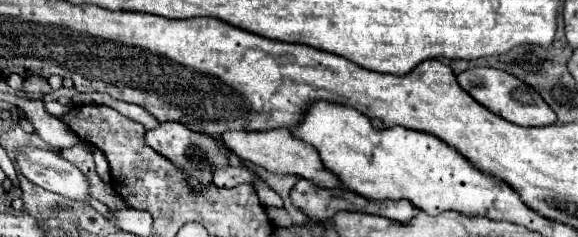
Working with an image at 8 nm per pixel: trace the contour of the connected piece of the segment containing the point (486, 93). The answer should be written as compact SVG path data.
M480 67L474 69L474 73L460 73L458 83L462 89L466 89L478 103L488 107L492 113L504 117L510 123L522 125L522 127L542 127L556 123L556 113L550 109L550 105L532 89L530 85L524 85L524 81L512 77L506 71L494 69L494 67Z

